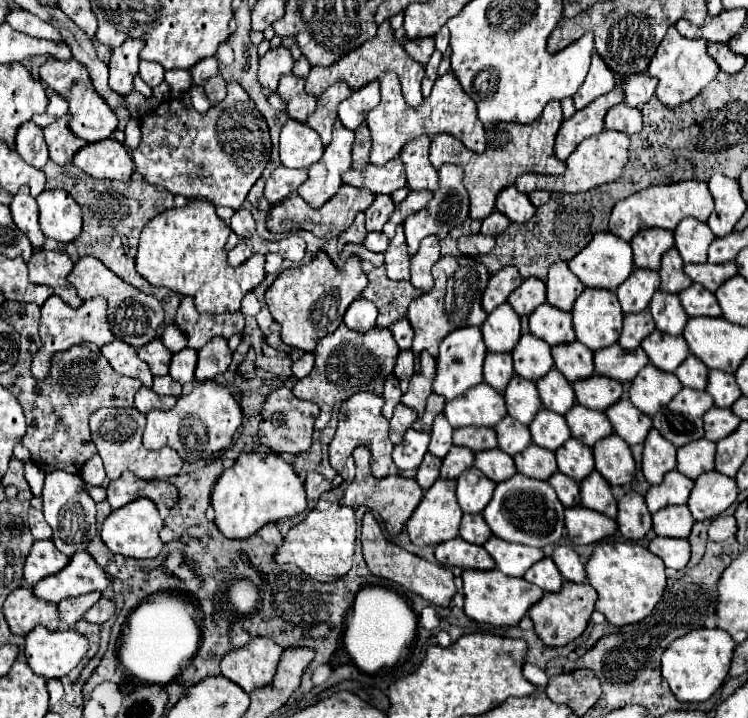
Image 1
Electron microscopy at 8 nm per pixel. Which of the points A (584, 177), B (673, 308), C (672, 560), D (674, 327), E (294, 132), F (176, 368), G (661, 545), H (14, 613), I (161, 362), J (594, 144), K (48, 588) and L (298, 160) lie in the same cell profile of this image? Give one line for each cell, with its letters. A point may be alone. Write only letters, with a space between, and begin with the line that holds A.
A J
B D
C G
E L
F
H
I
K

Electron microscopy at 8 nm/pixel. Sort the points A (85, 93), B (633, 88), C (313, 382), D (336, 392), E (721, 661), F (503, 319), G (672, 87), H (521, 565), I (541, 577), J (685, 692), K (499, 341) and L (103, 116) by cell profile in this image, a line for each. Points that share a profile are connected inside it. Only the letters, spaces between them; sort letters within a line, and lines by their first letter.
A L
B
C D
E J
F K
G
H
I

